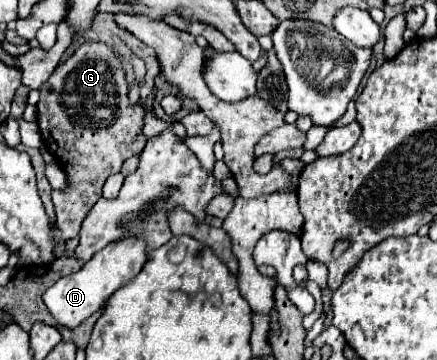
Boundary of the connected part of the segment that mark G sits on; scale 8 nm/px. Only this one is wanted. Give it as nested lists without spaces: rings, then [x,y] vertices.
[[[85,42],[81,44],[75,54],[59,64],[51,78],[39,88],[41,98],[37,102],[37,122],[45,130],[49,128],[49,152],[53,152],[67,172],[69,188],[65,192],[53,190],[53,204],[57,212],[57,228],[65,240],[75,238],[79,234],[81,222],[85,220],[87,212],[93,204],[101,198],[101,188],[111,174],[121,170],[125,158],[135,156],[145,146],[145,138],[141,136],[143,128],[143,108],[139,104],[131,104],[127,98],[127,82],[123,74],[121,56],[107,44],[101,42]]]

